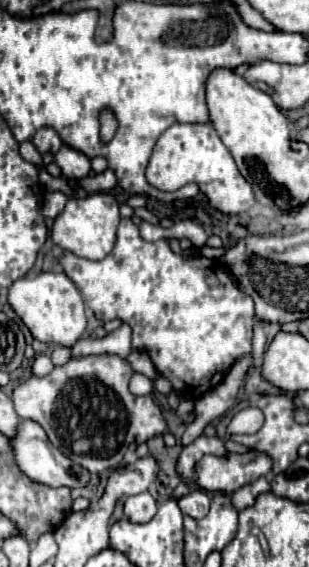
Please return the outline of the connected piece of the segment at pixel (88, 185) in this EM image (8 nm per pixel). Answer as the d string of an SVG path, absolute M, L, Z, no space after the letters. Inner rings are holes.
M106 169L104 173L98 173L94 177L84 177L80 179L80 185L88 191L88 193L96 193L96 191L110 191L118 185L118 177L112 169Z

